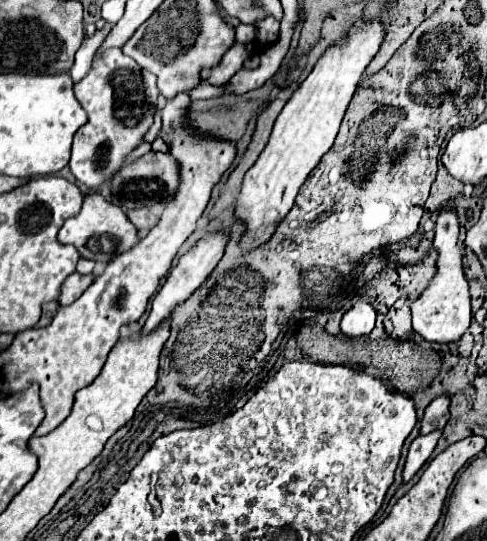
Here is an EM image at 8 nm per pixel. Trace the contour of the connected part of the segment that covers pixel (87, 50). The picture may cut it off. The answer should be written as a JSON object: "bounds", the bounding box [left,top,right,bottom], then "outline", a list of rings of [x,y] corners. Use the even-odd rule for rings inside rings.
{"bounds":[70,23,112,83],"outline":[[[112,23],[106,25],[104,29],[98,29],[92,37],[86,37],[84,45],[78,49],[76,61],[74,61],[72,69],[70,69],[70,77],[72,77],[74,83],[80,83],[80,79],[84,79],[84,75],[88,75],[90,63],[92,63],[92,59],[94,59],[94,53],[96,53],[96,49],[102,45],[102,41],[104,41],[104,37],[108,35],[110,29],[112,29]]]}

